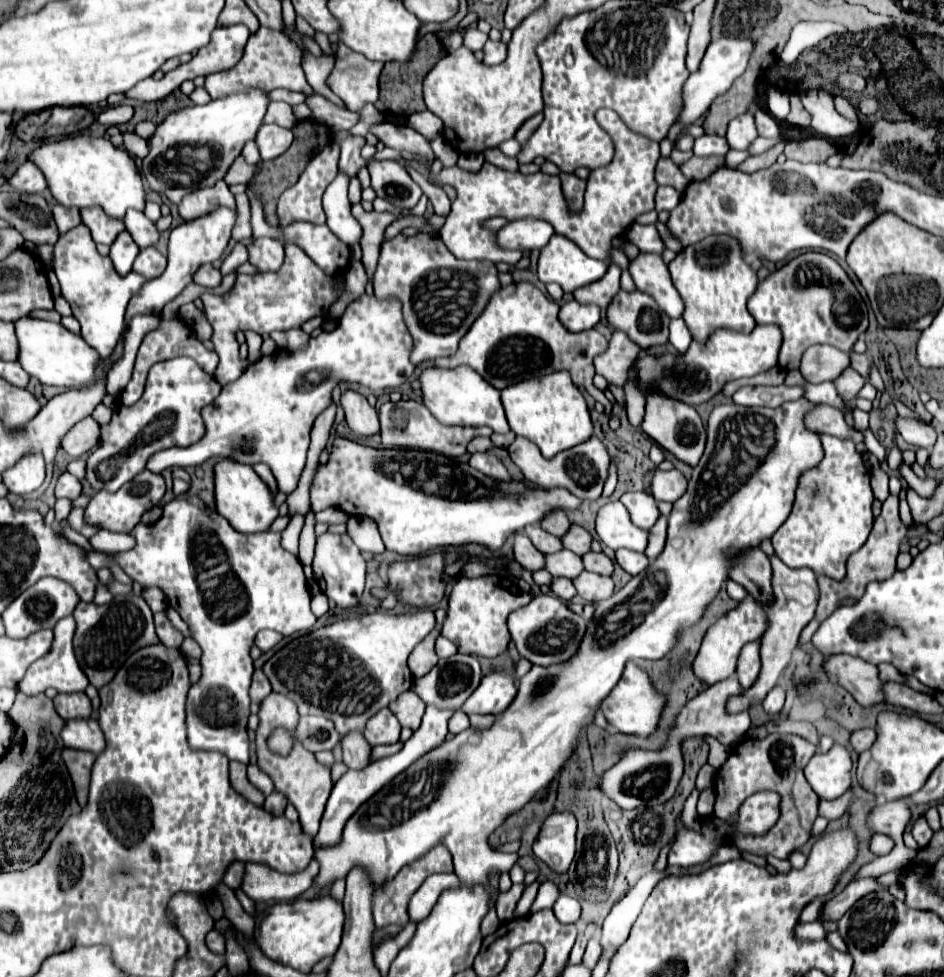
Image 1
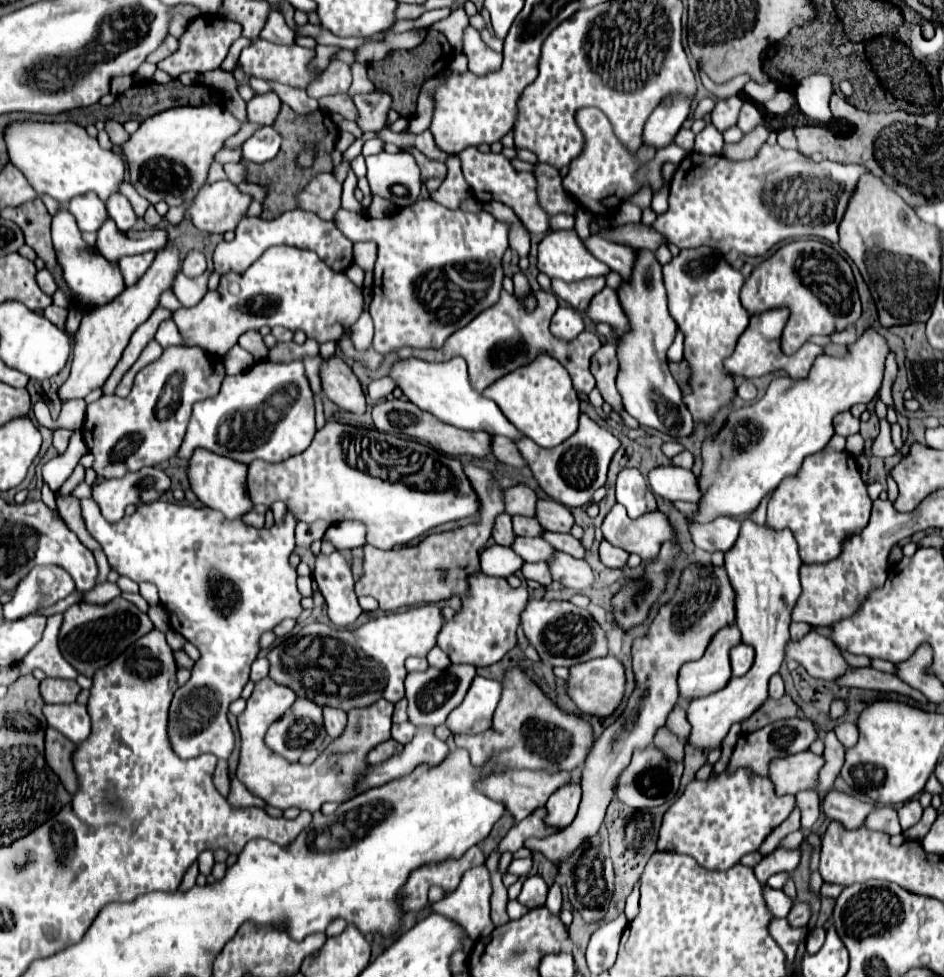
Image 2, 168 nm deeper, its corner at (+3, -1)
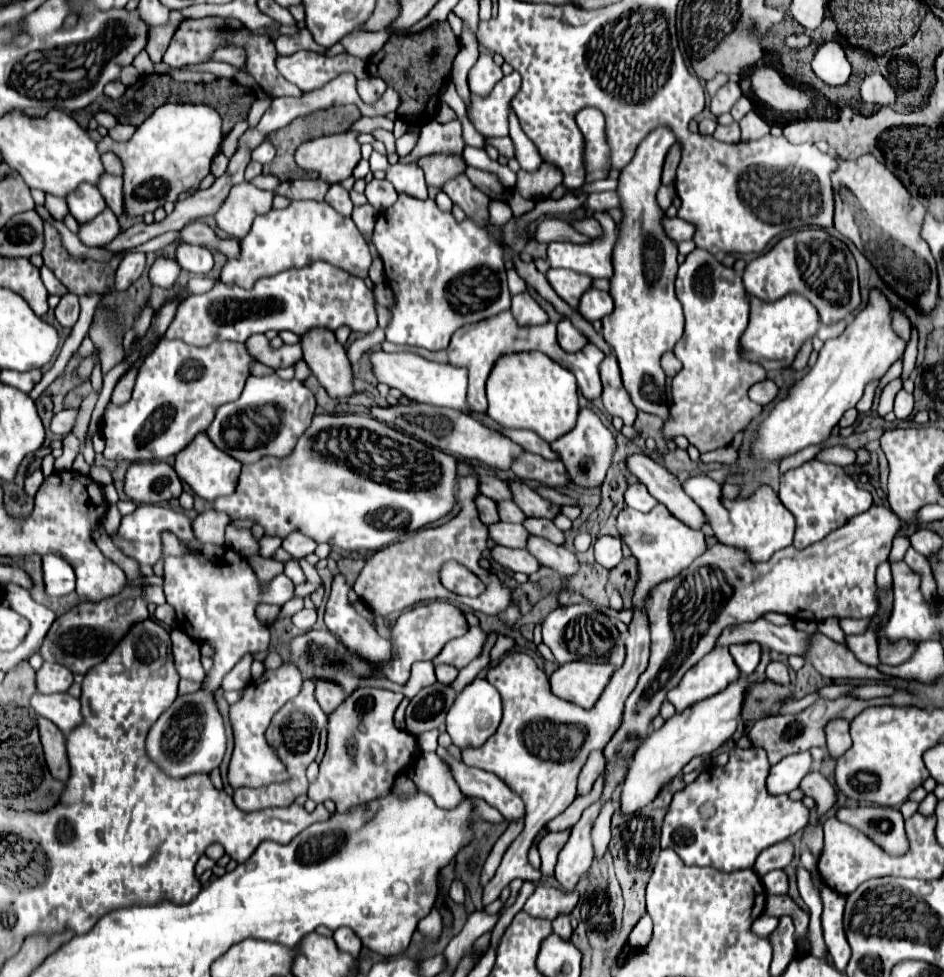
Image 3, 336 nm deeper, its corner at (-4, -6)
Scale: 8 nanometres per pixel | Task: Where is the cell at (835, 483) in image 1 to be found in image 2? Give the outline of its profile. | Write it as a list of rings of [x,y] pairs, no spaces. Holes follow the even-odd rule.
[[[825,449],[805,457],[799,473],[775,489],[767,509],[767,525],[793,531],[803,563],[823,563],[835,559],[841,553],[843,541],[867,525],[869,511],[871,499],[865,491],[855,459],[845,451]]]

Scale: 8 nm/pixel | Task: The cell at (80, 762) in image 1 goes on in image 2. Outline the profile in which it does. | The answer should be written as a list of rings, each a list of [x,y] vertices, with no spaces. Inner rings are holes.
[[[51,727],[45,729],[45,761],[57,773],[57,777],[63,781],[65,789],[71,795],[77,791],[77,775],[73,771],[73,761],[71,761],[73,749],[75,749],[73,741],[69,741]]]

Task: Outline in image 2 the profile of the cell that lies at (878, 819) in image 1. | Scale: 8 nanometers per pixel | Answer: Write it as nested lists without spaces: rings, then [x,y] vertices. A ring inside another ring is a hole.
[[[829,791],[823,799],[823,813],[833,821],[841,821],[847,829],[861,827],[871,809],[873,803],[863,803],[841,791]]]

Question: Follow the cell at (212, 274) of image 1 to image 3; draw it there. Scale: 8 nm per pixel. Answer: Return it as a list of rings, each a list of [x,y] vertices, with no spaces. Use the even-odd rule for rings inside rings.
[[[180,244],[176,250],[178,264],[182,270],[192,272],[192,274],[208,274],[214,266],[212,252],[206,246],[190,246],[190,244]]]

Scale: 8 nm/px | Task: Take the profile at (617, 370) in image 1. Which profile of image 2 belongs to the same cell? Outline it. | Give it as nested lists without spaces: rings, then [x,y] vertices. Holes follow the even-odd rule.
[[[613,343],[601,345],[601,349],[591,359],[591,373],[597,379],[599,393],[613,407],[615,413],[619,413],[623,409],[621,395],[615,387],[617,371],[619,371],[619,361],[617,361],[617,353],[615,353],[615,345]]]

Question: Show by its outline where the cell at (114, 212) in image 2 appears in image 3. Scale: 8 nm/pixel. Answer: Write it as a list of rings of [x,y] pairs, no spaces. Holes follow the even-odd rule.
[[[106,174],[106,178],[102,178],[102,186],[98,188],[106,200],[106,204],[110,206],[110,210],[120,218],[122,214],[126,214],[126,204],[124,204],[124,190],[122,190],[122,178]]]

